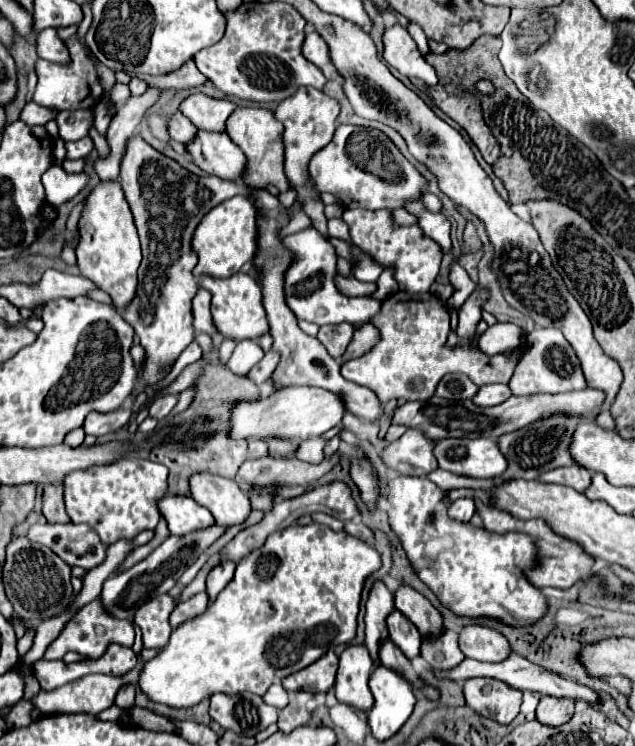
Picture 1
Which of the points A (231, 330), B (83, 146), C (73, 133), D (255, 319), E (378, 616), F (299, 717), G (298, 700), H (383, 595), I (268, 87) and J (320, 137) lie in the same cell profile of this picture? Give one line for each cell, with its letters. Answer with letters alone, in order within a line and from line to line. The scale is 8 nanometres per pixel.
A D
B
C
E H
F G
I
J

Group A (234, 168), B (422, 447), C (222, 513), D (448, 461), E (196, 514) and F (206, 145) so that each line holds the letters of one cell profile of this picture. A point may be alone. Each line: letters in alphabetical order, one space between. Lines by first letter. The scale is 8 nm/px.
A F
B
C
D
E

